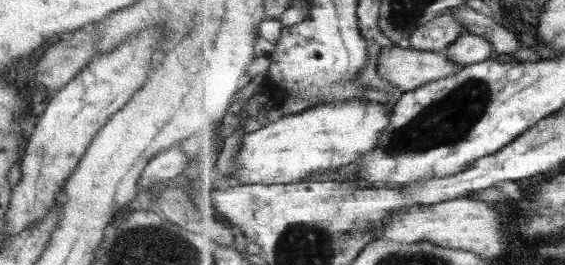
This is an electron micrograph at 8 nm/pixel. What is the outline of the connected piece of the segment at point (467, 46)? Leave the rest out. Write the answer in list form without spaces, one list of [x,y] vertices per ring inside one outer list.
[[[466,32],[446,51],[446,54],[454,63],[467,68],[476,62],[482,63],[492,59],[494,50],[495,46],[485,37]]]

